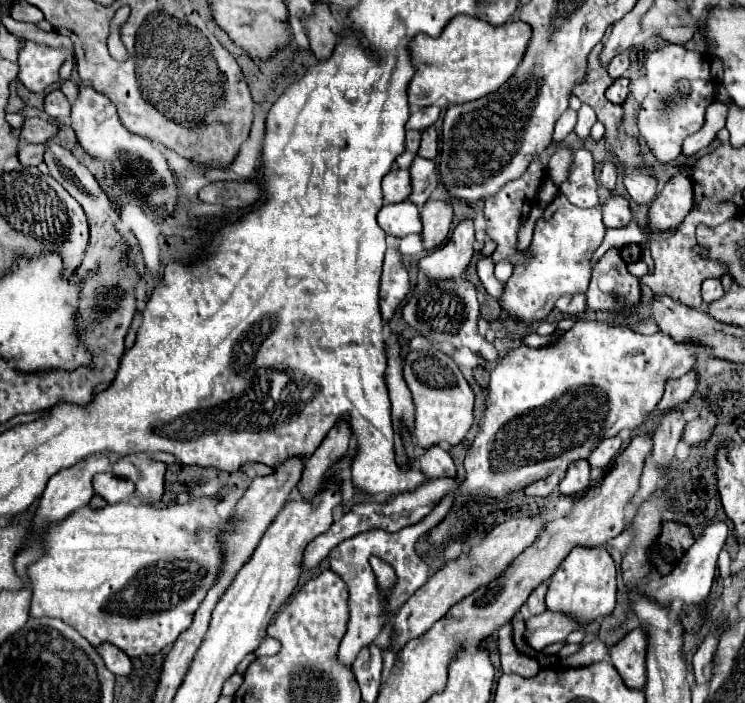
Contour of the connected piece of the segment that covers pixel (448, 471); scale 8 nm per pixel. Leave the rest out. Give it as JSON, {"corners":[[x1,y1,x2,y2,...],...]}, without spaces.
{"corners":[[432,447,428,449,420,461,420,471,424,473,426,479,438,479,438,477,456,477,456,467,452,457,448,455,448,451,440,449,440,447]]}

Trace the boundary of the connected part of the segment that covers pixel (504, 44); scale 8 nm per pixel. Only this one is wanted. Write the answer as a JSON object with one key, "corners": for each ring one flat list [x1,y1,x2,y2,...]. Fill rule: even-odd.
{"corners":[[456,15,436,39,424,33,416,35,408,49,412,65,416,65,416,73,408,85,408,103,418,107,463,104,494,93,520,65,530,35,532,29,524,21,508,21,494,27,468,15]]}

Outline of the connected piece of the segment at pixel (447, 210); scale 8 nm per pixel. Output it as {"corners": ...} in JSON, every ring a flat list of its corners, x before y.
{"corners":[[428,201,422,211,420,211,420,219,422,219,422,239,424,239,424,249,432,251,436,249,448,235,452,219,454,219,454,209,448,201]]}

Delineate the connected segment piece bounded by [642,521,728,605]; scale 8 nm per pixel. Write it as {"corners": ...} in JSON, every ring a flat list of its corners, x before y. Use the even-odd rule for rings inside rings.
{"corners":[[714,521,706,525,700,533,700,539,696,539,696,543,688,549,688,553,682,557,676,569,666,577,650,579,648,585,642,587,642,593,646,593,648,597,652,597,662,605,670,605,674,599,682,599,686,605,702,605,708,599,716,573,716,559,726,543,726,537,728,537,728,525,724,521]]}

